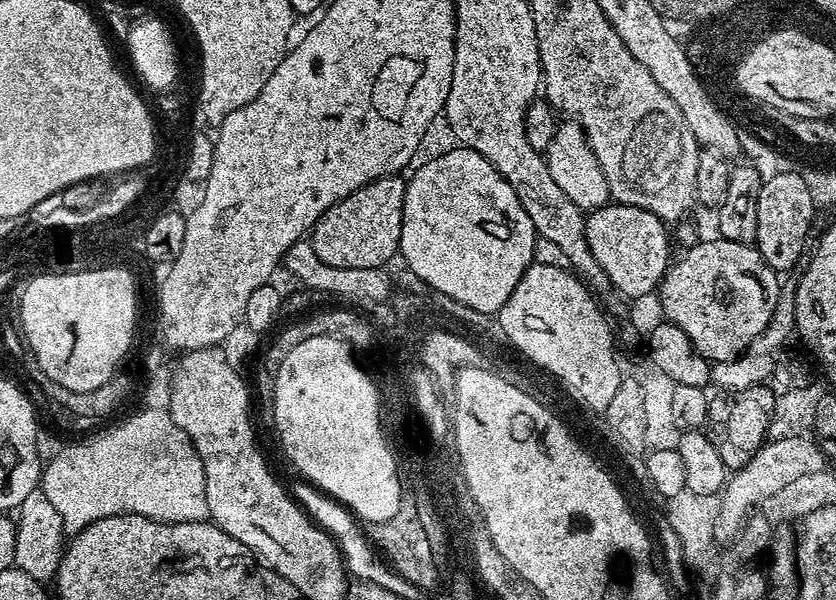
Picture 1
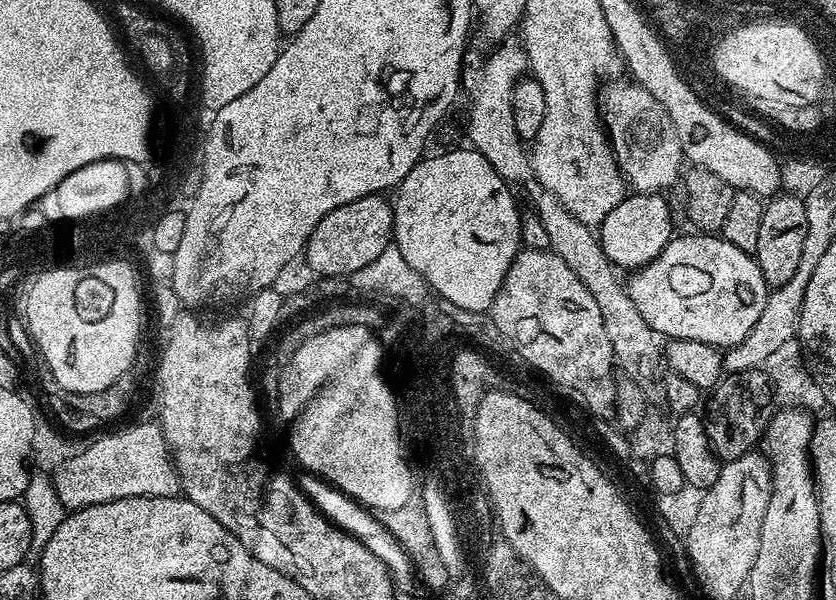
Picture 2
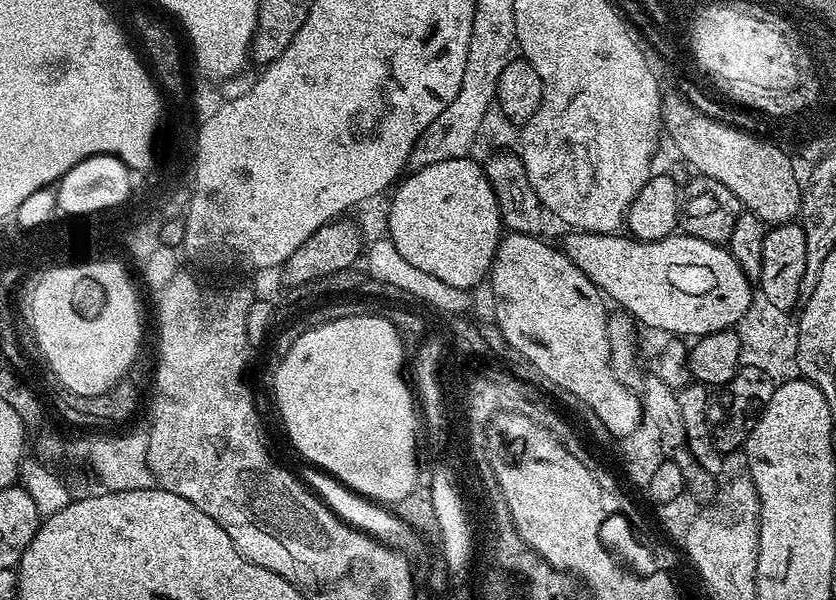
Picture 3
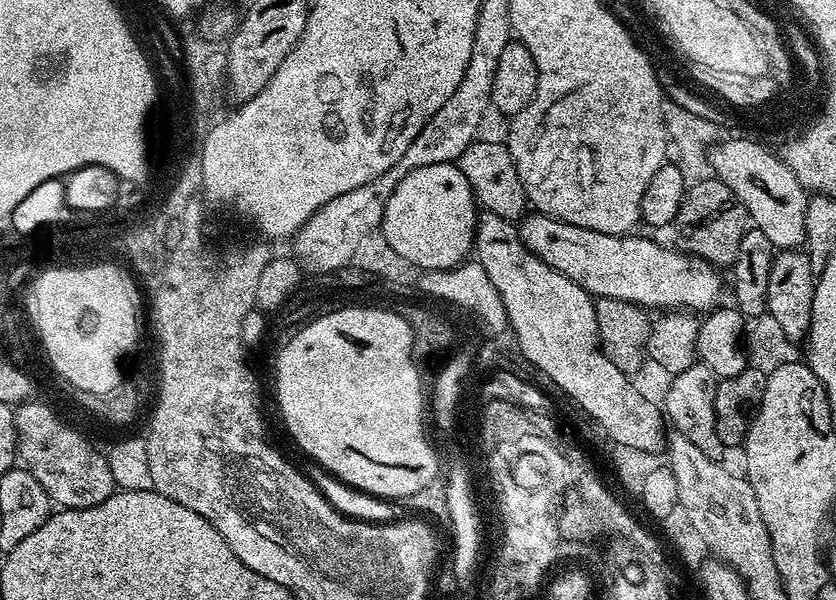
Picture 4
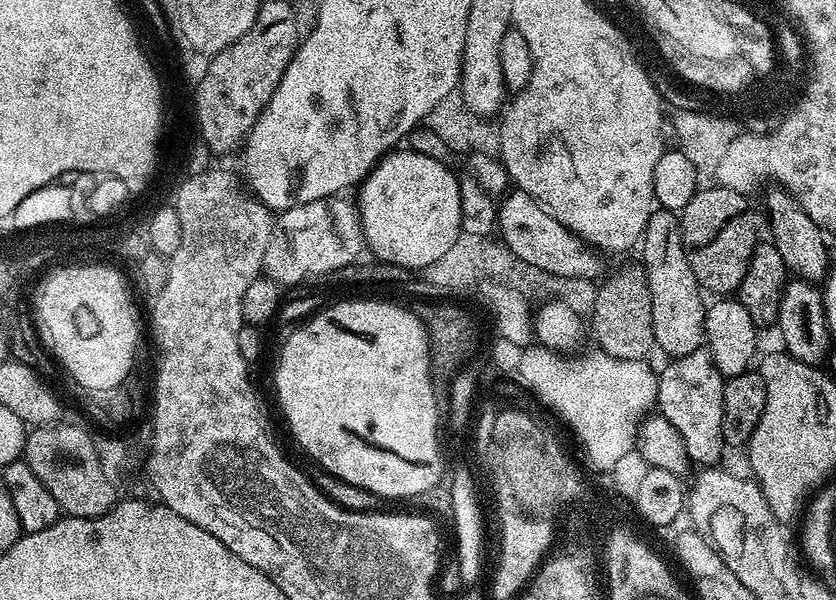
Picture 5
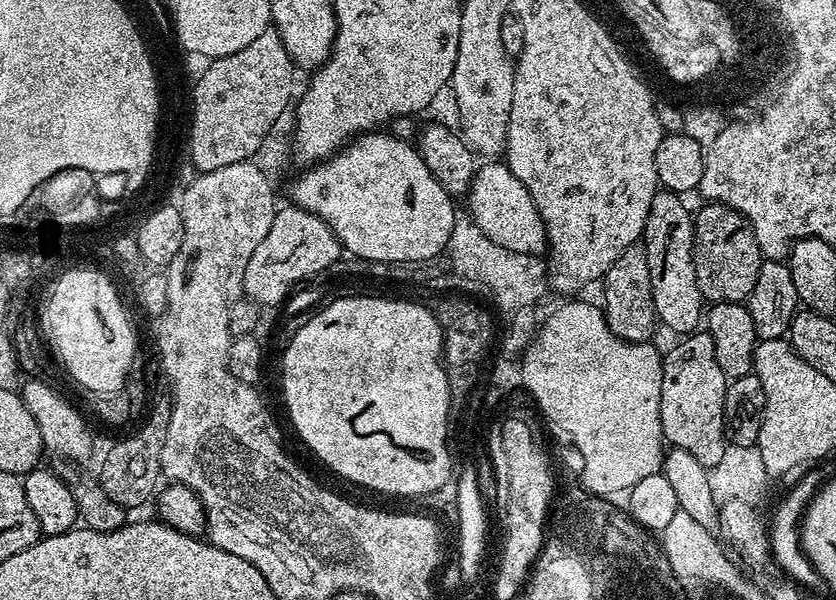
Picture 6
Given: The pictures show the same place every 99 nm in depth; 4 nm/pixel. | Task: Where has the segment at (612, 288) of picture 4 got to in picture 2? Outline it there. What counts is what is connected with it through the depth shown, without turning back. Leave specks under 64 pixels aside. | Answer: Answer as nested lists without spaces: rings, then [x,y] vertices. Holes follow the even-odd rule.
[[[716,234],[680,236],[668,241],[658,258],[637,267],[626,287],[638,314],[668,340],[706,342],[727,350],[740,345],[754,329],[770,293],[755,255],[738,250]]]

